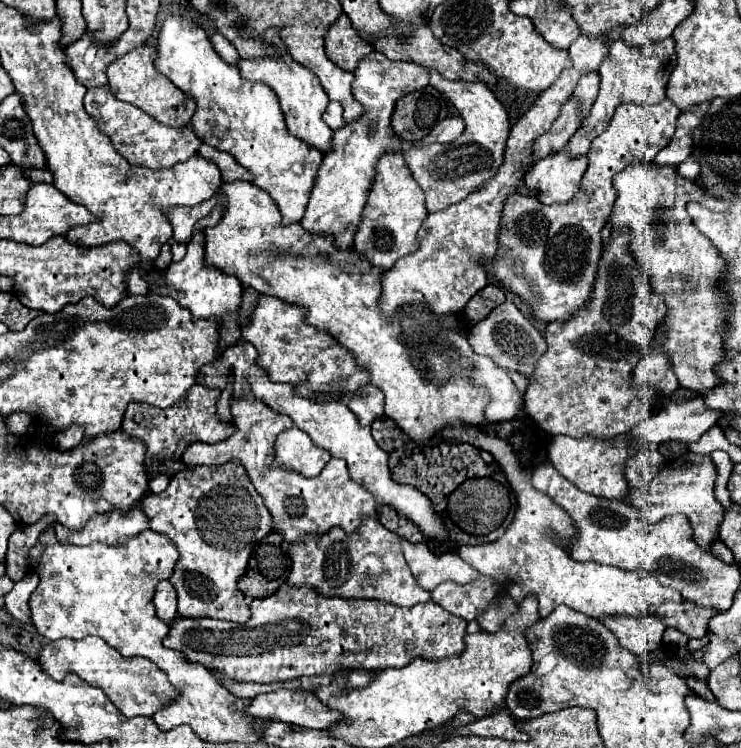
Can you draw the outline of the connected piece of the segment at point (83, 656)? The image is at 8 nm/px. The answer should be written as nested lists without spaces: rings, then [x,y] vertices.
[[[85,637],[77,641],[75,639],[51,641],[39,651],[39,665],[53,679],[63,679],[65,673],[75,673],[85,683],[99,687],[125,717],[137,715],[151,717],[159,707],[163,707],[177,695],[171,683],[167,683],[167,677],[151,661],[143,657],[127,659],[119,651],[103,643],[103,639],[99,637]]]

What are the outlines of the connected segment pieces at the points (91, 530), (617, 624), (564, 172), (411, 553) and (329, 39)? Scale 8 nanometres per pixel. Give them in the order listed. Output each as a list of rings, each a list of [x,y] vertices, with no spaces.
[[[137,503],[127,515],[119,515],[119,511],[113,511],[111,515],[97,515],[97,519],[91,519],[91,523],[87,523],[81,531],[67,531],[63,525],[53,525],[53,529],[61,543],[69,541],[73,545],[89,545],[101,541],[115,545],[121,539],[135,537],[149,529],[149,523]]]
[[[649,615],[643,619],[603,619],[603,625],[617,635],[625,649],[637,655],[655,651],[661,645],[663,631],[667,629],[659,619],[651,619]]]
[[[559,151],[553,157],[537,161],[525,175],[525,185],[541,203],[565,203],[579,189],[585,169],[587,163],[583,163],[583,157],[567,159]]]
[[[399,537],[399,547],[417,583],[427,591],[433,591],[443,581],[469,583],[479,577],[479,571],[465,563],[457,553],[437,555],[425,543],[411,543],[405,537]]]
[[[341,15],[325,33],[325,53],[343,71],[355,71],[359,61],[371,51],[371,43],[357,35],[347,15]]]

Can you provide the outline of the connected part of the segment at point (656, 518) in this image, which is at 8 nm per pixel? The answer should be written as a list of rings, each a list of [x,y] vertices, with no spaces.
[[[697,453],[697,463],[685,463],[685,479],[679,481],[651,481],[645,485],[643,491],[629,489],[623,503],[633,505],[639,511],[639,519],[653,525],[659,523],[663,517],[673,513],[683,513],[693,529],[693,541],[707,553],[713,553],[713,543],[717,541],[717,529],[723,521],[723,507],[713,495],[713,483],[717,477],[717,467],[711,455]]]

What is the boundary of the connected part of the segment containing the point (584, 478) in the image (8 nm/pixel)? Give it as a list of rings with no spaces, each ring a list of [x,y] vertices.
[[[559,435],[551,443],[551,463],[567,481],[571,481],[581,491],[607,499],[623,499],[629,489],[623,477],[623,463],[631,451],[615,451],[615,447],[607,447],[607,443],[611,443],[611,439],[599,443],[599,439],[571,439]]]

